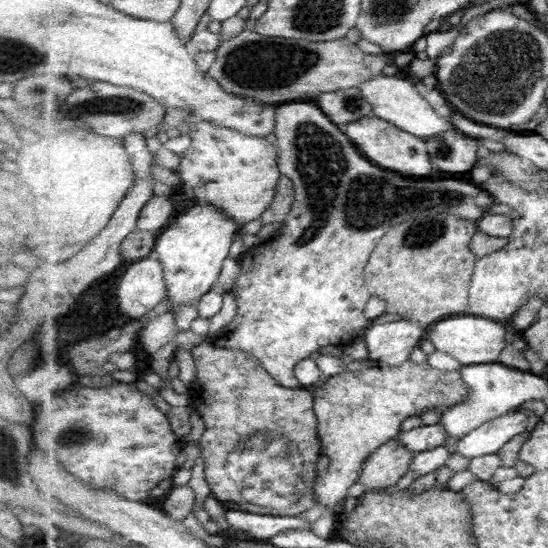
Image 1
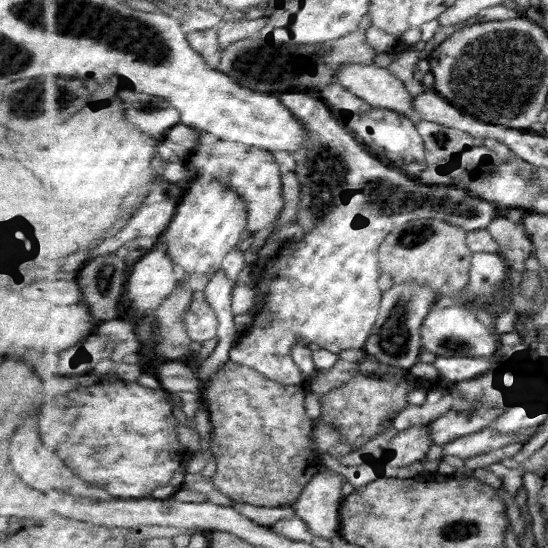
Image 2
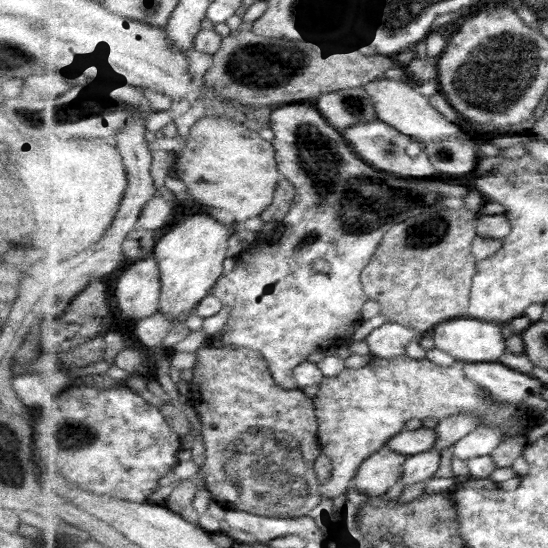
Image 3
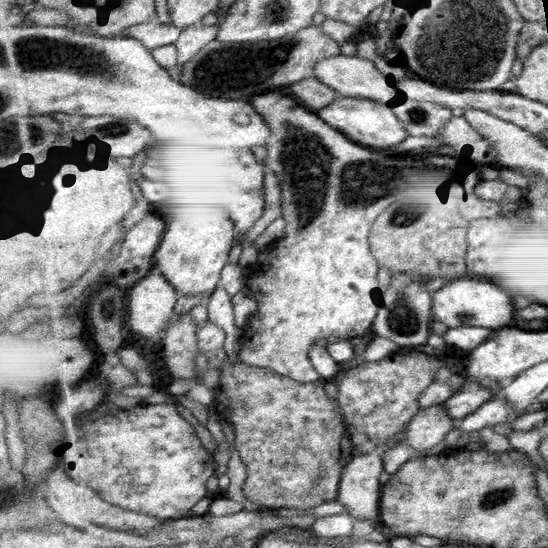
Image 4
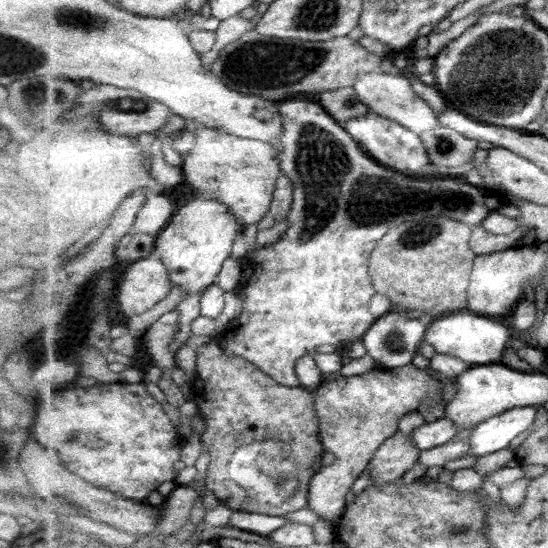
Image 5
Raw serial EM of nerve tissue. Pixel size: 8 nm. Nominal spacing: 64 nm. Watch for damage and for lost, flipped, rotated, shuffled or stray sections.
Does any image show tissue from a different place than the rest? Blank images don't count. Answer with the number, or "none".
none

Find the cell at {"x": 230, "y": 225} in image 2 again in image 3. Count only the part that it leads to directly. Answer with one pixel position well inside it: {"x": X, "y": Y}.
{"x": 192, "y": 255}

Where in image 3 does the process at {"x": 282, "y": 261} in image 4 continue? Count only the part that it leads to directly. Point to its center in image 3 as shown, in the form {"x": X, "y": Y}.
{"x": 282, "y": 305}

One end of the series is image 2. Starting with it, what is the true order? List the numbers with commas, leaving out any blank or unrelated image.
2, 4, 5, 1, 3

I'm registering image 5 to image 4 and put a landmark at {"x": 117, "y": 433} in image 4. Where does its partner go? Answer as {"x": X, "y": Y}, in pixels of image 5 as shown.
{"x": 93, "y": 405}

